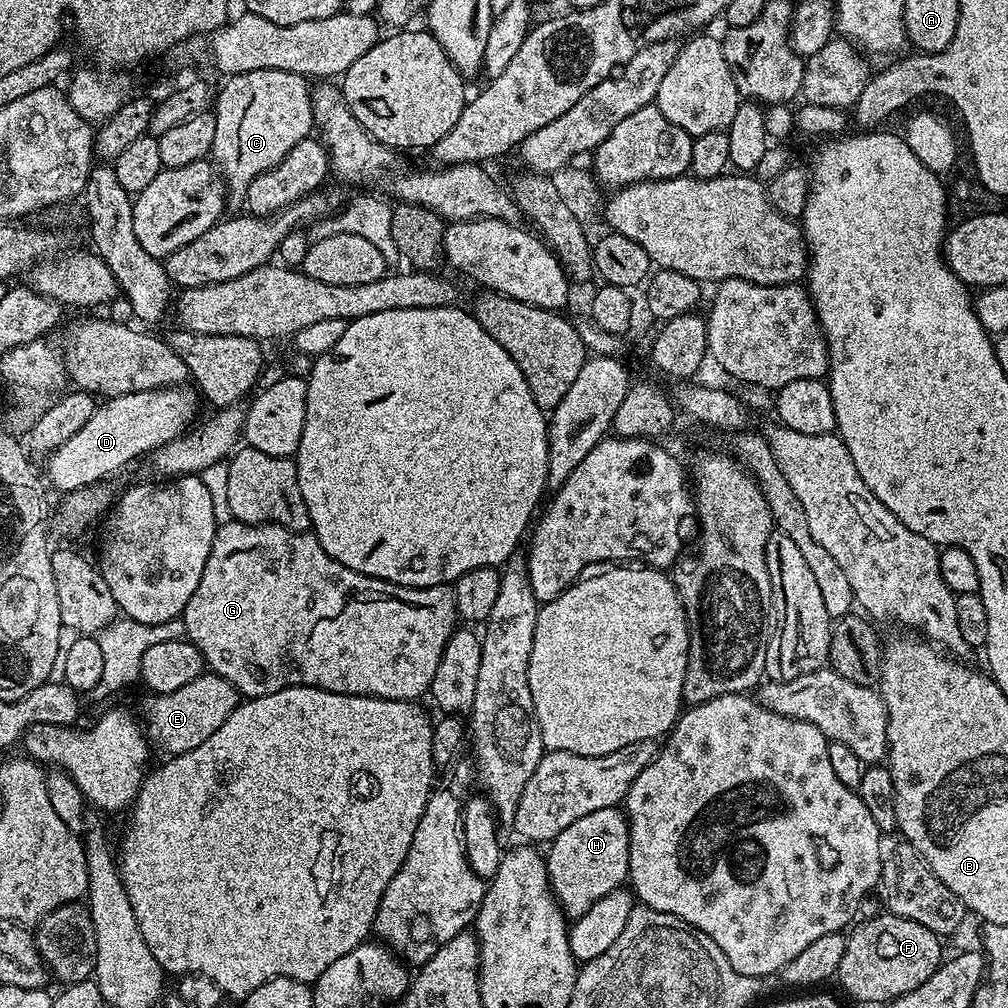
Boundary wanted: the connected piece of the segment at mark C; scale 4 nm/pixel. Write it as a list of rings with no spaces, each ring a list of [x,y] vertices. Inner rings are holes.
[[[250,70],[223,82],[214,96],[216,125],[210,156],[224,177],[227,199],[243,205],[250,182],[278,166],[298,142],[313,135],[312,88],[309,77],[286,70]]]

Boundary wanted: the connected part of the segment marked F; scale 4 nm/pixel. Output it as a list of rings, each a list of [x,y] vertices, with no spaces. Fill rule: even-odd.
[[[883,915],[872,916],[860,925],[857,923],[847,933],[846,952],[842,954],[842,962],[838,962],[835,974],[846,995],[864,1004],[880,1006],[910,994],[910,990],[918,990],[918,986],[922,986],[922,982],[926,982],[942,963],[941,937],[926,930],[926,926],[918,926],[918,922],[910,922],[910,918]]]

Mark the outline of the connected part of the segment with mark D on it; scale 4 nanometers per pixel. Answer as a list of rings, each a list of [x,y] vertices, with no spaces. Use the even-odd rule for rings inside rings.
[[[192,386],[142,390],[134,394],[107,397],[97,403],[94,414],[90,414],[82,430],[72,434],[47,457],[47,483],[52,483],[61,494],[76,492],[79,488],[104,482],[100,480],[114,475],[119,468],[126,467],[139,456],[154,454],[193,427],[196,398],[198,400],[198,392]]]

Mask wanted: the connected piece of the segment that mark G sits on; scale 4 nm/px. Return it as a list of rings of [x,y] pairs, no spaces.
[[[232,520],[229,524],[221,524],[214,534],[214,546],[210,546],[210,558],[206,558],[206,570],[202,570],[202,578],[198,582],[198,590],[190,594],[190,602],[184,607],[184,635],[202,654],[205,665],[218,673],[226,682],[236,687],[241,697],[251,698],[274,694],[283,688],[321,688],[327,692],[337,692],[347,696],[377,696],[383,700],[415,700],[427,693],[432,686],[434,670],[438,670],[438,662],[442,660],[442,650],[446,650],[446,642],[450,642],[452,633],[457,631],[456,594],[447,584],[430,586],[429,588],[407,588],[391,584],[378,578],[370,578],[366,574],[358,574],[358,570],[350,570],[350,566],[342,566],[318,542],[311,531],[291,532],[277,524],[243,524],[240,520]]]

